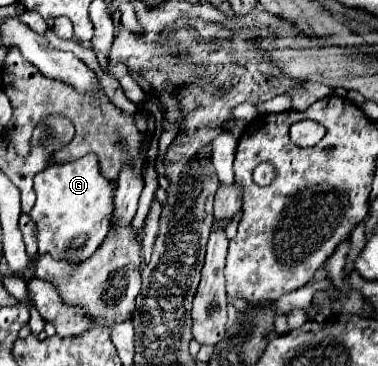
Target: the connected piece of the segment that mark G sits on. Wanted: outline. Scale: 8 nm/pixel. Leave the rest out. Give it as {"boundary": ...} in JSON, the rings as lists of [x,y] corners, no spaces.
{"boundary":[[[84,155],[80,159],[58,165],[50,165],[34,179],[36,203],[30,217],[38,227],[40,253],[50,253],[54,259],[80,263],[88,259],[104,241],[104,229],[112,217],[112,187],[108,179],[100,175],[96,155]]]}

